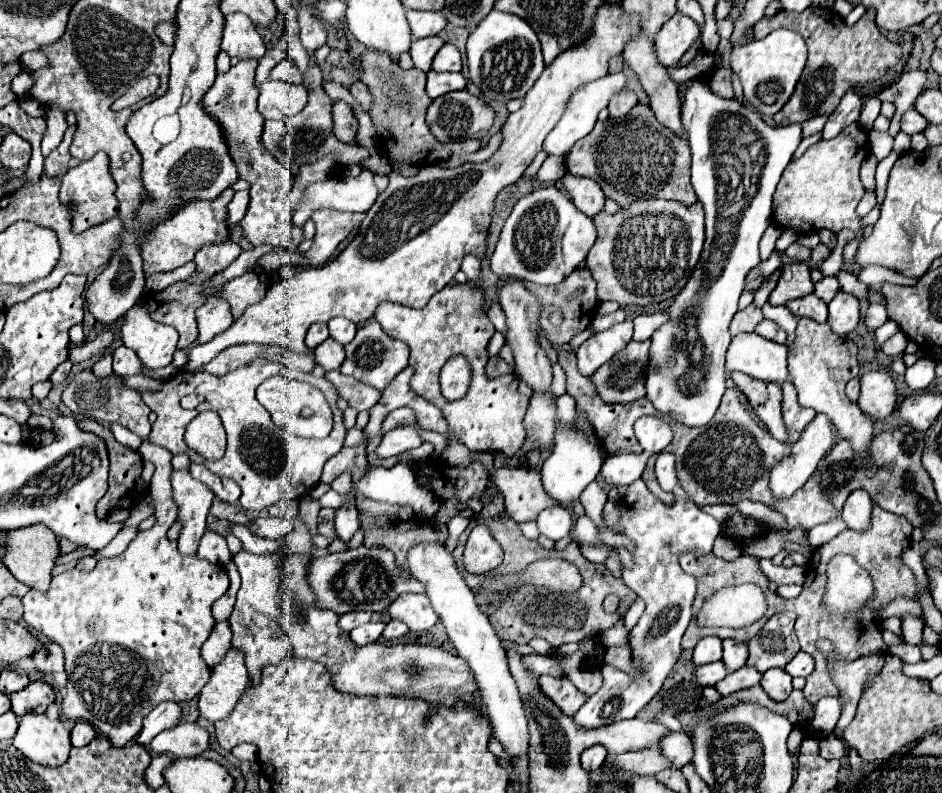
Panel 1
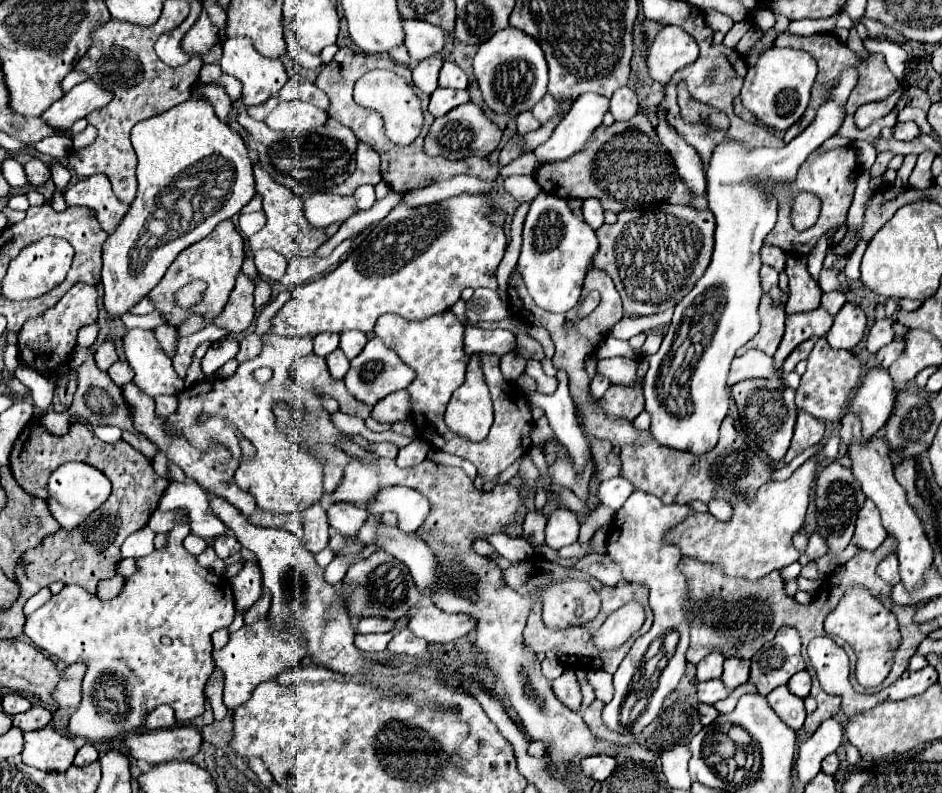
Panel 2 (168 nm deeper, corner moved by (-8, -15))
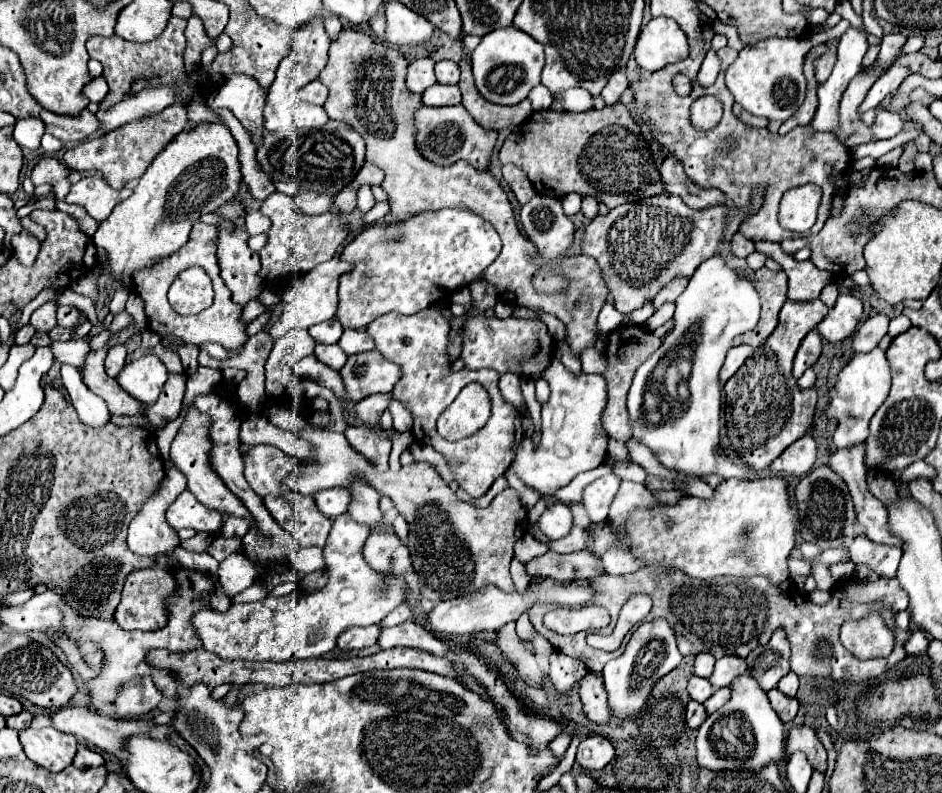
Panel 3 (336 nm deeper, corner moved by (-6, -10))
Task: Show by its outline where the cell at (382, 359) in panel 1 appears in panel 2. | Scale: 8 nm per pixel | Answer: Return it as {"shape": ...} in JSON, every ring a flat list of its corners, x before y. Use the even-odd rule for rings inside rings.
{"shape":[[373,337,367,341,363,351,355,359,351,359,351,369,347,371,343,381,355,399,367,405,375,405,389,393,407,389,413,383,413,379,415,379,415,371,407,367,407,363,403,363,403,359,399,359,399,355,395,355,395,351,391,351,379,337]]}

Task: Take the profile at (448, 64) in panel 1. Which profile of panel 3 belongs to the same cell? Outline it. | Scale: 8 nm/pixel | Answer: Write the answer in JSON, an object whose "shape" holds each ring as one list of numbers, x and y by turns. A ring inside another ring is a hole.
{"shape":[[441,60,435,64,435,76,439,84,457,84,459,82,459,66,451,60]]}

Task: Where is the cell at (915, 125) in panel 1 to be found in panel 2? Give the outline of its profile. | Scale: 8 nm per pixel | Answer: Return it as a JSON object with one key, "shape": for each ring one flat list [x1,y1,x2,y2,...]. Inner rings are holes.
{"shape":[[907,121,907,123,897,123,893,127,893,137,899,139,899,141,911,141,915,137,921,135,921,129,913,123,913,121]]}

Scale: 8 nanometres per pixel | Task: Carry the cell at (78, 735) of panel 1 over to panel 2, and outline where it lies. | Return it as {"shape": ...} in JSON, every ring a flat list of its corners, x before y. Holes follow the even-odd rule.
{"shape":[[83,745,79,751,77,751,77,755,75,755,75,765,77,767,85,767,85,765,91,765,93,761,97,761,99,759,99,753,97,753,97,749,93,747,93,745]]}

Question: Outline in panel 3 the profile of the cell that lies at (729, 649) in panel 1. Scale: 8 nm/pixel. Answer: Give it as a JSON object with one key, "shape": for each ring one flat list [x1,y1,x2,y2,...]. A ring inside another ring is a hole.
{"shape":[[725,656,715,662,715,670,709,676,709,682,713,688,723,688,723,686,729,686,731,680,743,672,747,672,747,664,743,658]]}

